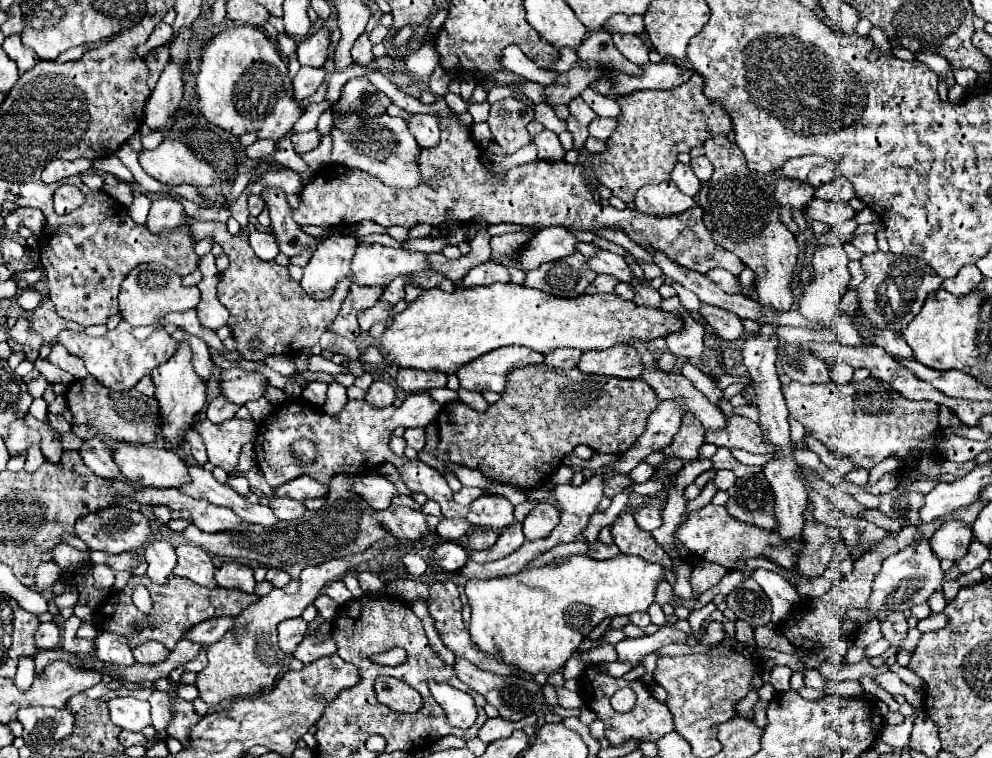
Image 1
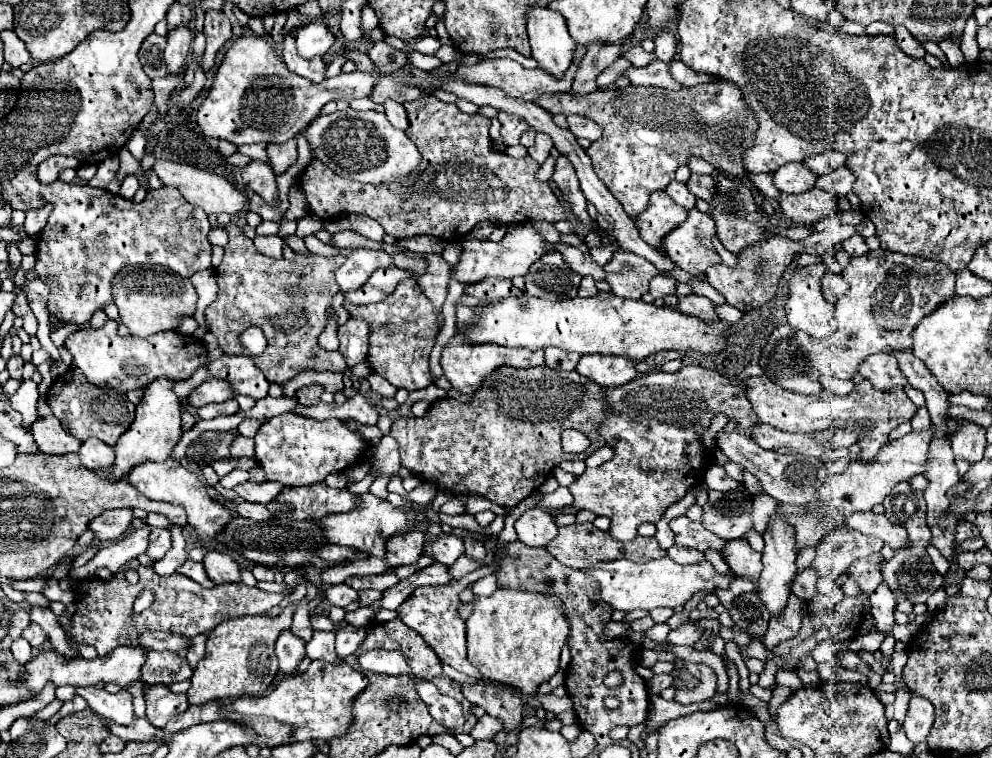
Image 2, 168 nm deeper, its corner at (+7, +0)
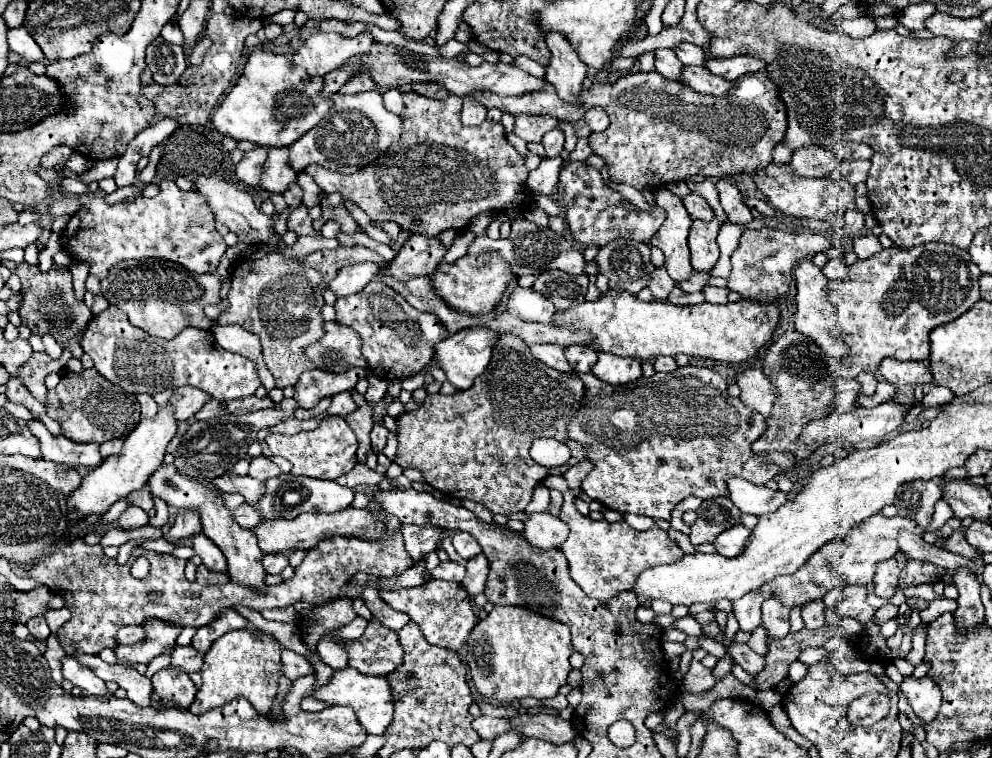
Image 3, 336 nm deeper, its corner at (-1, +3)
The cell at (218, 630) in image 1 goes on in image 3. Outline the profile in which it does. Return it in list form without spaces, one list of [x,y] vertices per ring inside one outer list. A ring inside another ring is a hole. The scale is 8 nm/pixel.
[[[124,626],[116,634],[116,644],[136,644],[138,640],[142,640],[142,636],[144,636],[142,626]]]

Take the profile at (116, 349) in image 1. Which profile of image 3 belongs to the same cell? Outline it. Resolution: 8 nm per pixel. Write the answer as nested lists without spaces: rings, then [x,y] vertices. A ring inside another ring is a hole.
[[[110,306],[90,320],[82,348],[92,356],[94,368],[108,382],[120,384],[120,388],[132,394],[156,394],[168,388],[194,386],[218,400],[238,400],[252,396],[260,386],[254,362],[220,348],[212,332],[184,328],[176,338],[160,340],[132,326],[128,316],[116,306]]]

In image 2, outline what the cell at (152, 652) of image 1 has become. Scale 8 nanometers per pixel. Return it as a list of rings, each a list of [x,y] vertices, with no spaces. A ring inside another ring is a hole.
[[[148,651],[142,665],[142,681],[146,685],[170,685],[178,679],[178,675],[180,679],[190,679],[192,669],[188,667],[186,659],[180,659],[178,653],[172,651]]]

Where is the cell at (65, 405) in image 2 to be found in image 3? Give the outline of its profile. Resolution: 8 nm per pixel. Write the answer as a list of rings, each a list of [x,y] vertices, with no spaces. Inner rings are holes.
[[[96,368],[84,370],[82,374],[66,372],[60,384],[46,394],[46,414],[56,420],[62,428],[62,436],[72,442],[88,444],[88,442],[106,442],[112,438],[126,438],[132,428],[140,422],[140,404],[134,394],[116,388],[108,380],[104,380]]]

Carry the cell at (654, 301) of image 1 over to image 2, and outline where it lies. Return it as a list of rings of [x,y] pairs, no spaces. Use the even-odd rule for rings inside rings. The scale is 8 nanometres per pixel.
[[[616,251],[604,269],[612,293],[620,295],[622,299],[640,299],[644,293],[648,293],[648,281],[658,275],[652,263],[640,255],[632,255],[630,251]]]

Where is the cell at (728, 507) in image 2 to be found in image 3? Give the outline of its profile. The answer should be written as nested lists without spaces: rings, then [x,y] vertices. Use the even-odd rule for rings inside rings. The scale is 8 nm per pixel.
[[[730,498],[704,500],[696,514],[696,522],[690,526],[690,542],[694,546],[712,542],[726,528],[740,524],[740,510],[730,502]]]

